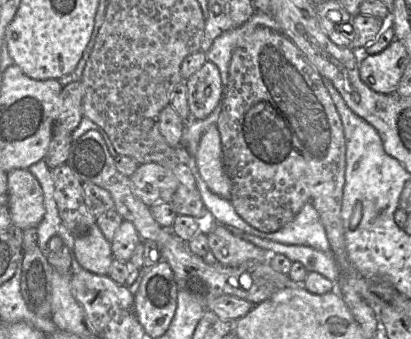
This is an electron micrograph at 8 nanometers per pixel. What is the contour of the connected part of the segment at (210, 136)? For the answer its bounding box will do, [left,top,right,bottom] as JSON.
[196,124,231,199]

